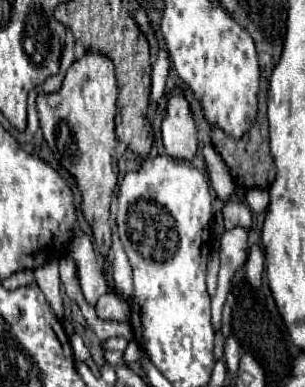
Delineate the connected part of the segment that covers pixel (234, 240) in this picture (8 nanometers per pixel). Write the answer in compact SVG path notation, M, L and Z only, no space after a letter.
M237 226L234 230L226 230L220 238L220 274L218 288L212 298L212 324L216 330L222 326L222 306L226 302L226 294L230 288L230 280L234 272L246 262L246 232Z

